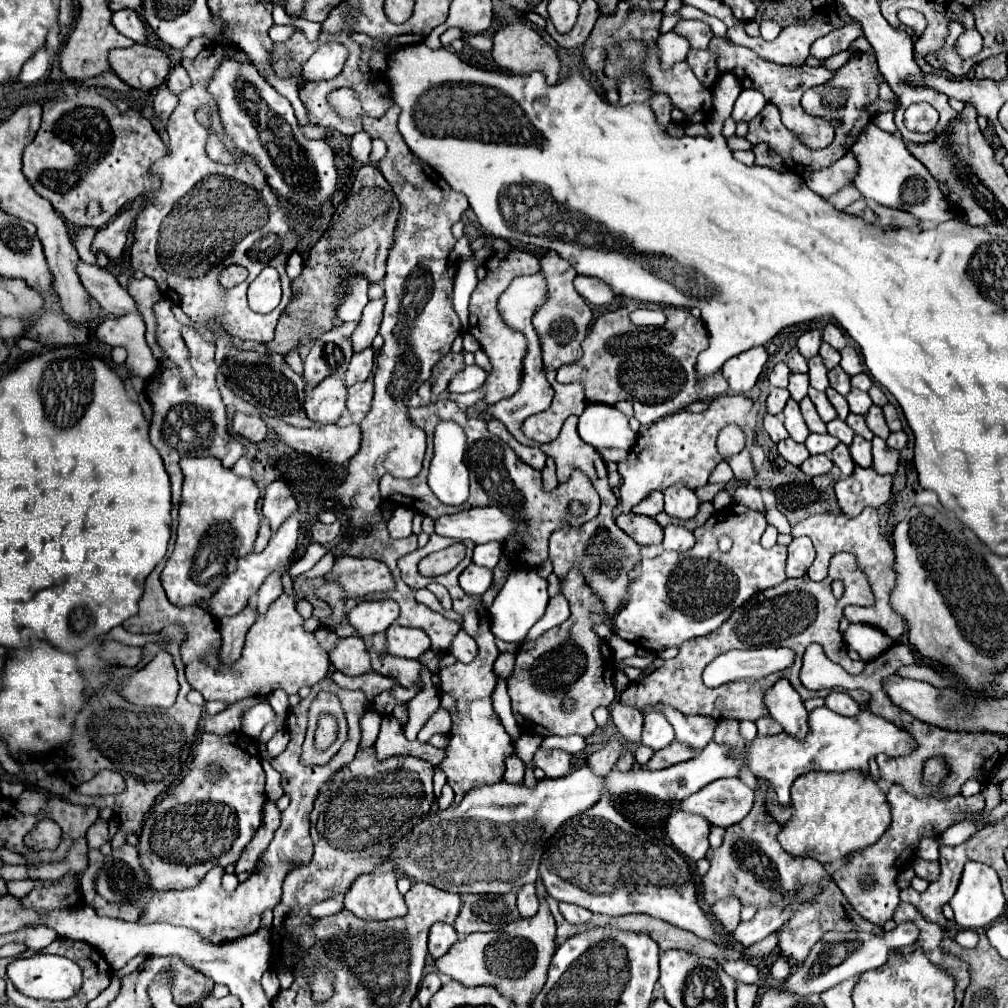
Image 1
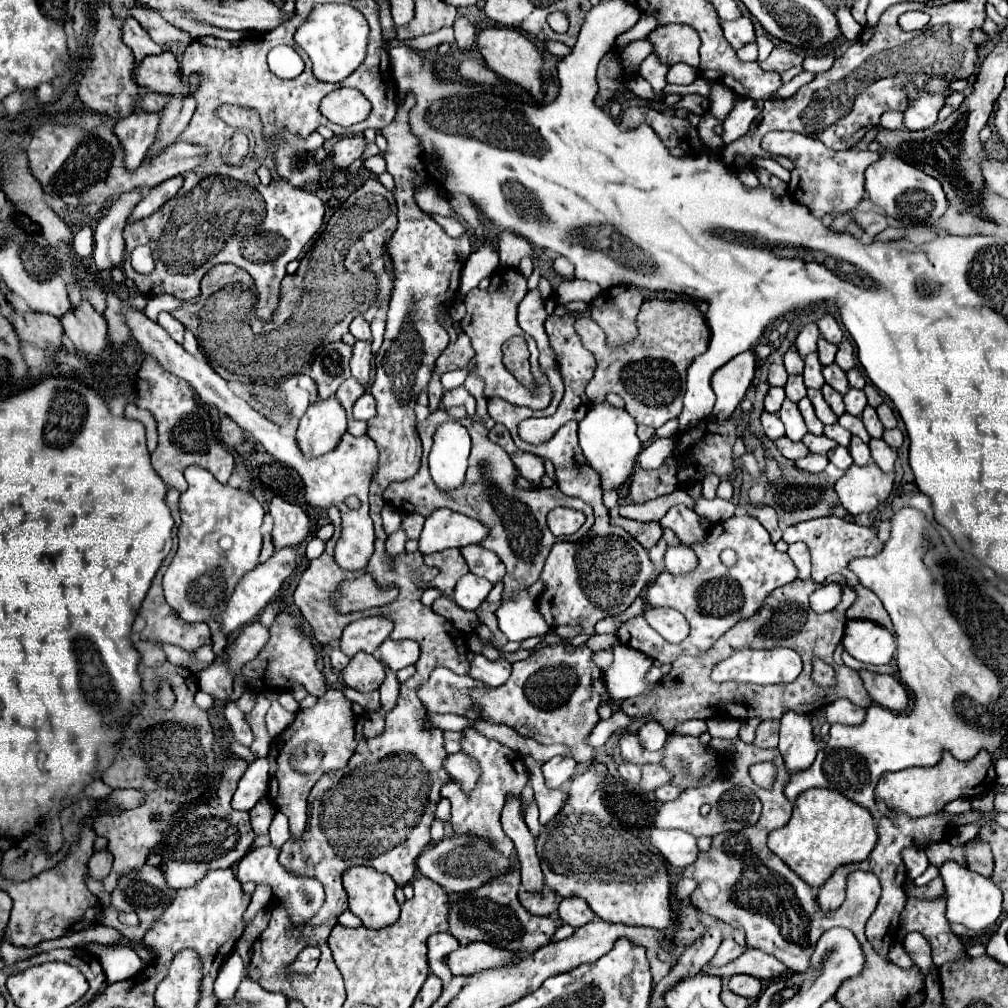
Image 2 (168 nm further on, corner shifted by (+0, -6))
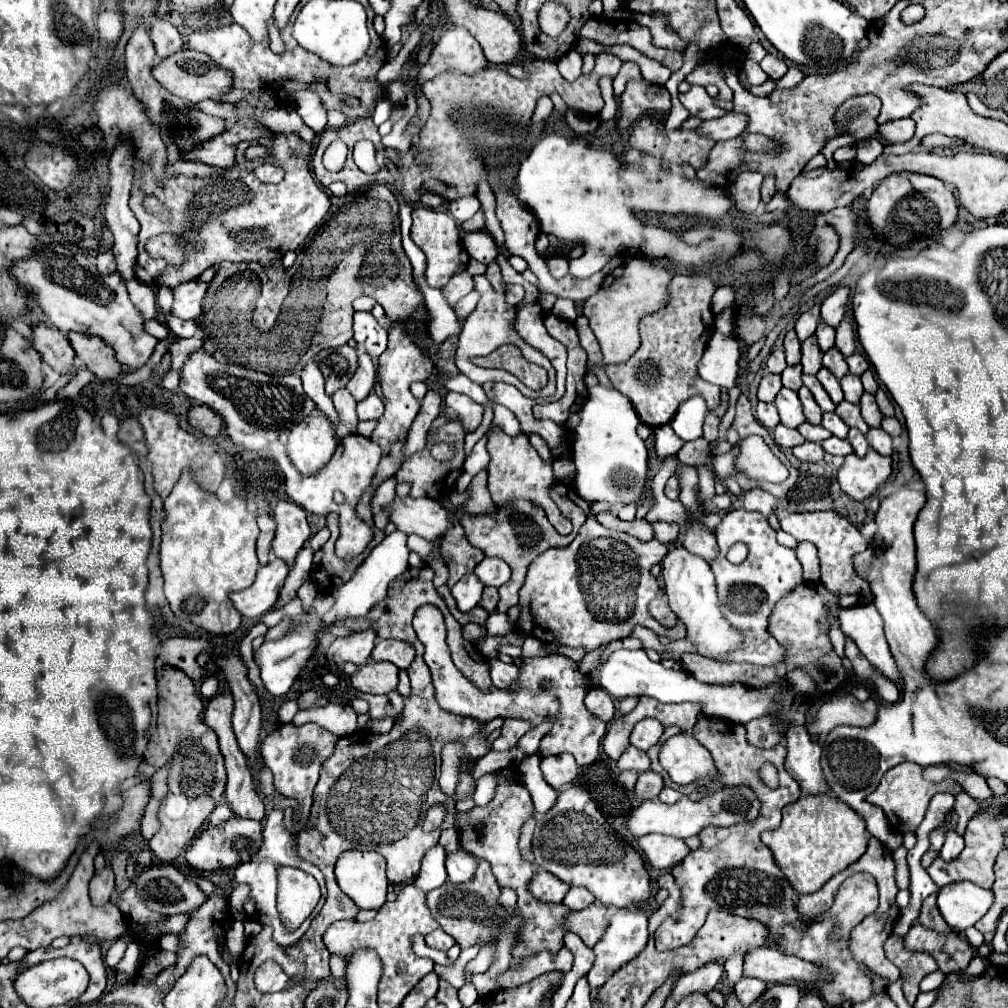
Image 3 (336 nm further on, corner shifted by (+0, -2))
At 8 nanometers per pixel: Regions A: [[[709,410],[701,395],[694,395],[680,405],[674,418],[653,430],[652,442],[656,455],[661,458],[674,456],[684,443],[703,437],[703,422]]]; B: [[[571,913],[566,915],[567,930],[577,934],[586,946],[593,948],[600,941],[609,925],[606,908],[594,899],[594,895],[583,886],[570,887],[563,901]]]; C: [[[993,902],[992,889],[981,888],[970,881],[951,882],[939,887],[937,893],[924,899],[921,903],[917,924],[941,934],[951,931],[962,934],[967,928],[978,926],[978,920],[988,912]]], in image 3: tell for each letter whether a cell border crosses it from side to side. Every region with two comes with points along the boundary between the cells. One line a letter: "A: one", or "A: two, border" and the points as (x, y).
A: two, border (669, 422), (673, 431), (684, 442)
B: two, border (595, 901), (583, 909), (571, 912)
C: two, border (937, 893), (935, 899), (937, 910), (951, 930)

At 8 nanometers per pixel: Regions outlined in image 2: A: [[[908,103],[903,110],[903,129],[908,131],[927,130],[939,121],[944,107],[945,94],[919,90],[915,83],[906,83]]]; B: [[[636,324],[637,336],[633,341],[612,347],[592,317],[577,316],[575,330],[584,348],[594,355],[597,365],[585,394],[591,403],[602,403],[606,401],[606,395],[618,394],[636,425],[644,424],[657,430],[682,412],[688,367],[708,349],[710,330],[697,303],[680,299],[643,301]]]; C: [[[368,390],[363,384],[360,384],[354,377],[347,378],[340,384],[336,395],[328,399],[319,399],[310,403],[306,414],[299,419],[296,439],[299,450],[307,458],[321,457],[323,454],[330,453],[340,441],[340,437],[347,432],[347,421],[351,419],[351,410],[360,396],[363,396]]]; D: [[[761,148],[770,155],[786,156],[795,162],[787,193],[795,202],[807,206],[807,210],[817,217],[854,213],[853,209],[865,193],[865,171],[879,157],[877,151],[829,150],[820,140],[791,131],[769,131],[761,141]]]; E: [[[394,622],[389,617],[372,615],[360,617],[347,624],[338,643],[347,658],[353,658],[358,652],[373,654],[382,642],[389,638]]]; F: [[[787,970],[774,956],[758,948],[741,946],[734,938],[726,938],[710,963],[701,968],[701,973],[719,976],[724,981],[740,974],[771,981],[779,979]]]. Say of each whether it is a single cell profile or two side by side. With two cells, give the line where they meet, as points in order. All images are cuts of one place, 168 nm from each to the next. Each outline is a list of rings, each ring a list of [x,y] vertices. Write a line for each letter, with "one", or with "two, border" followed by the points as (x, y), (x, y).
A: one
B: one
C: two, border (335, 395), (342, 407), (348, 419)
D: one
E: one
F: two, border (751, 947), (725, 964), (718, 966), (709, 964)

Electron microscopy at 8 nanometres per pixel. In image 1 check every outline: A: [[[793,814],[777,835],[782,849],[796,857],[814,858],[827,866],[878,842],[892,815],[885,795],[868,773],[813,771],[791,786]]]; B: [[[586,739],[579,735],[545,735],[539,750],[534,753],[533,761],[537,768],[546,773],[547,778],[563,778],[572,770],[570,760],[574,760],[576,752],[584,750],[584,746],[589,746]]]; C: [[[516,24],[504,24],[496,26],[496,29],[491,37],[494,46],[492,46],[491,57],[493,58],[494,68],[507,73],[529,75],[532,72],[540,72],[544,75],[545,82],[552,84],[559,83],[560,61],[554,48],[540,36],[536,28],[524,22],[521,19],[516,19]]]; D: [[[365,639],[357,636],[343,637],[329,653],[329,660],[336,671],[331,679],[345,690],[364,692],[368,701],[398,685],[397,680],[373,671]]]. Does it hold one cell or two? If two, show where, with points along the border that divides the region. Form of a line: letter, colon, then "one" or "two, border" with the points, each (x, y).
A: one
B: two, border (539, 749), (561, 748), (568, 751), (574, 757)
C: one
D: two, border (336, 671), (339, 670), (352, 676), (372, 671)

